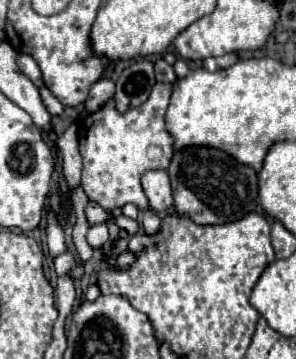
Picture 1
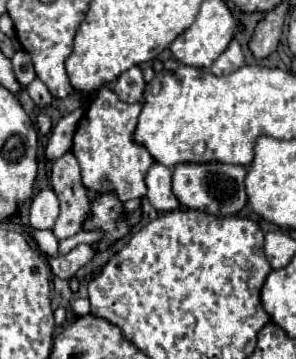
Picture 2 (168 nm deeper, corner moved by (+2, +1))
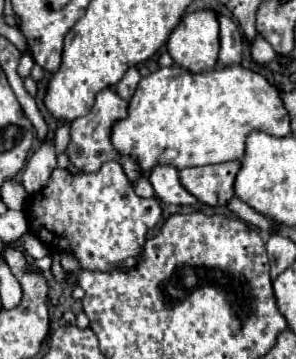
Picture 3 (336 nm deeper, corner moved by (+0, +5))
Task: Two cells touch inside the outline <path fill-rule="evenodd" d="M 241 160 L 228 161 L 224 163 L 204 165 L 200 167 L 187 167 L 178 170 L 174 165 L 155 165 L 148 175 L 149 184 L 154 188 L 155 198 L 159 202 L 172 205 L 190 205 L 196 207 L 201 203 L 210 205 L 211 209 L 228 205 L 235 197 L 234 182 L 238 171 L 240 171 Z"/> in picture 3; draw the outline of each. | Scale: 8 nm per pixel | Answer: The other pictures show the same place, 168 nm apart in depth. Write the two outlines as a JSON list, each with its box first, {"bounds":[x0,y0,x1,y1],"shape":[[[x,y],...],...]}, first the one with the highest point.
[{"bounds":[179,160,241,209],"shape":[[[241,160],[187,167],[179,170],[182,186],[196,197],[198,205],[206,203],[211,209],[228,205],[235,197],[234,182],[240,171]]]},{"bounds":[148,165,198,207],"shape":[[[155,165],[148,175],[149,184],[154,188],[155,198],[159,202],[172,205],[190,205],[196,207],[198,202],[194,195],[188,193],[179,179],[179,170],[174,165]]]}]

